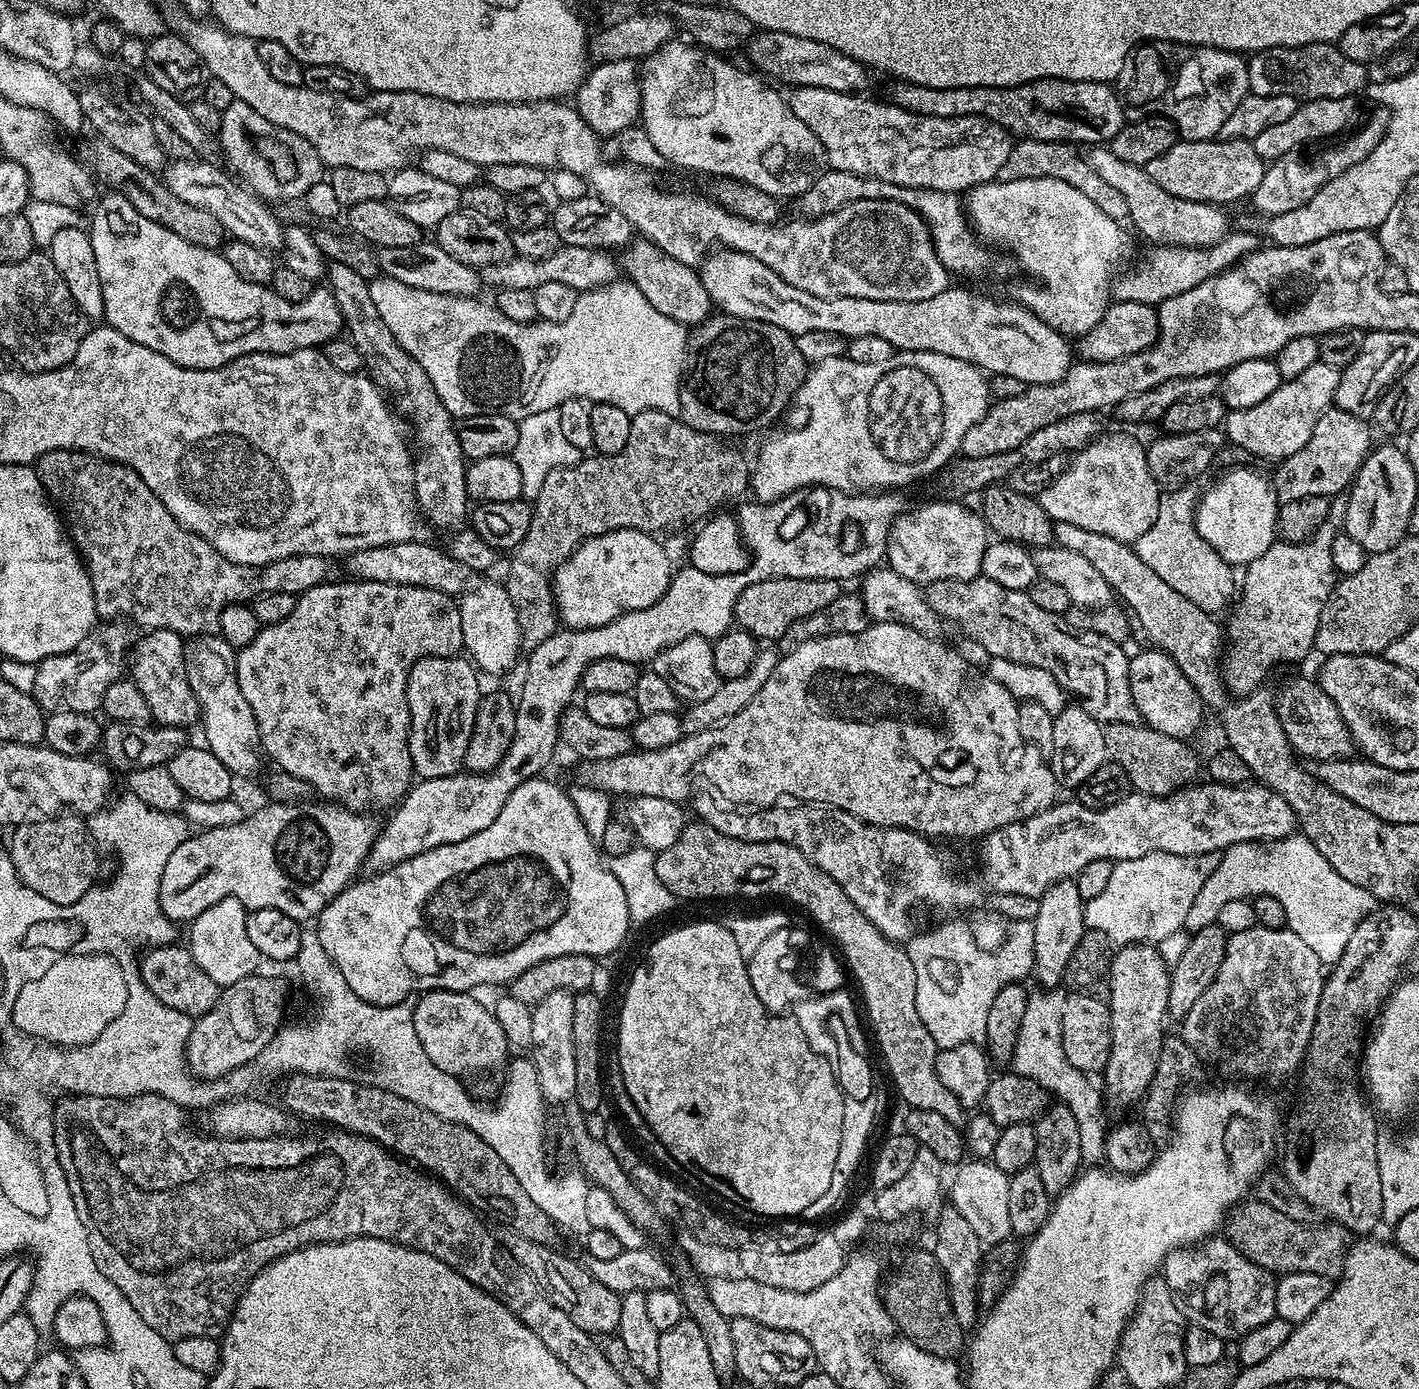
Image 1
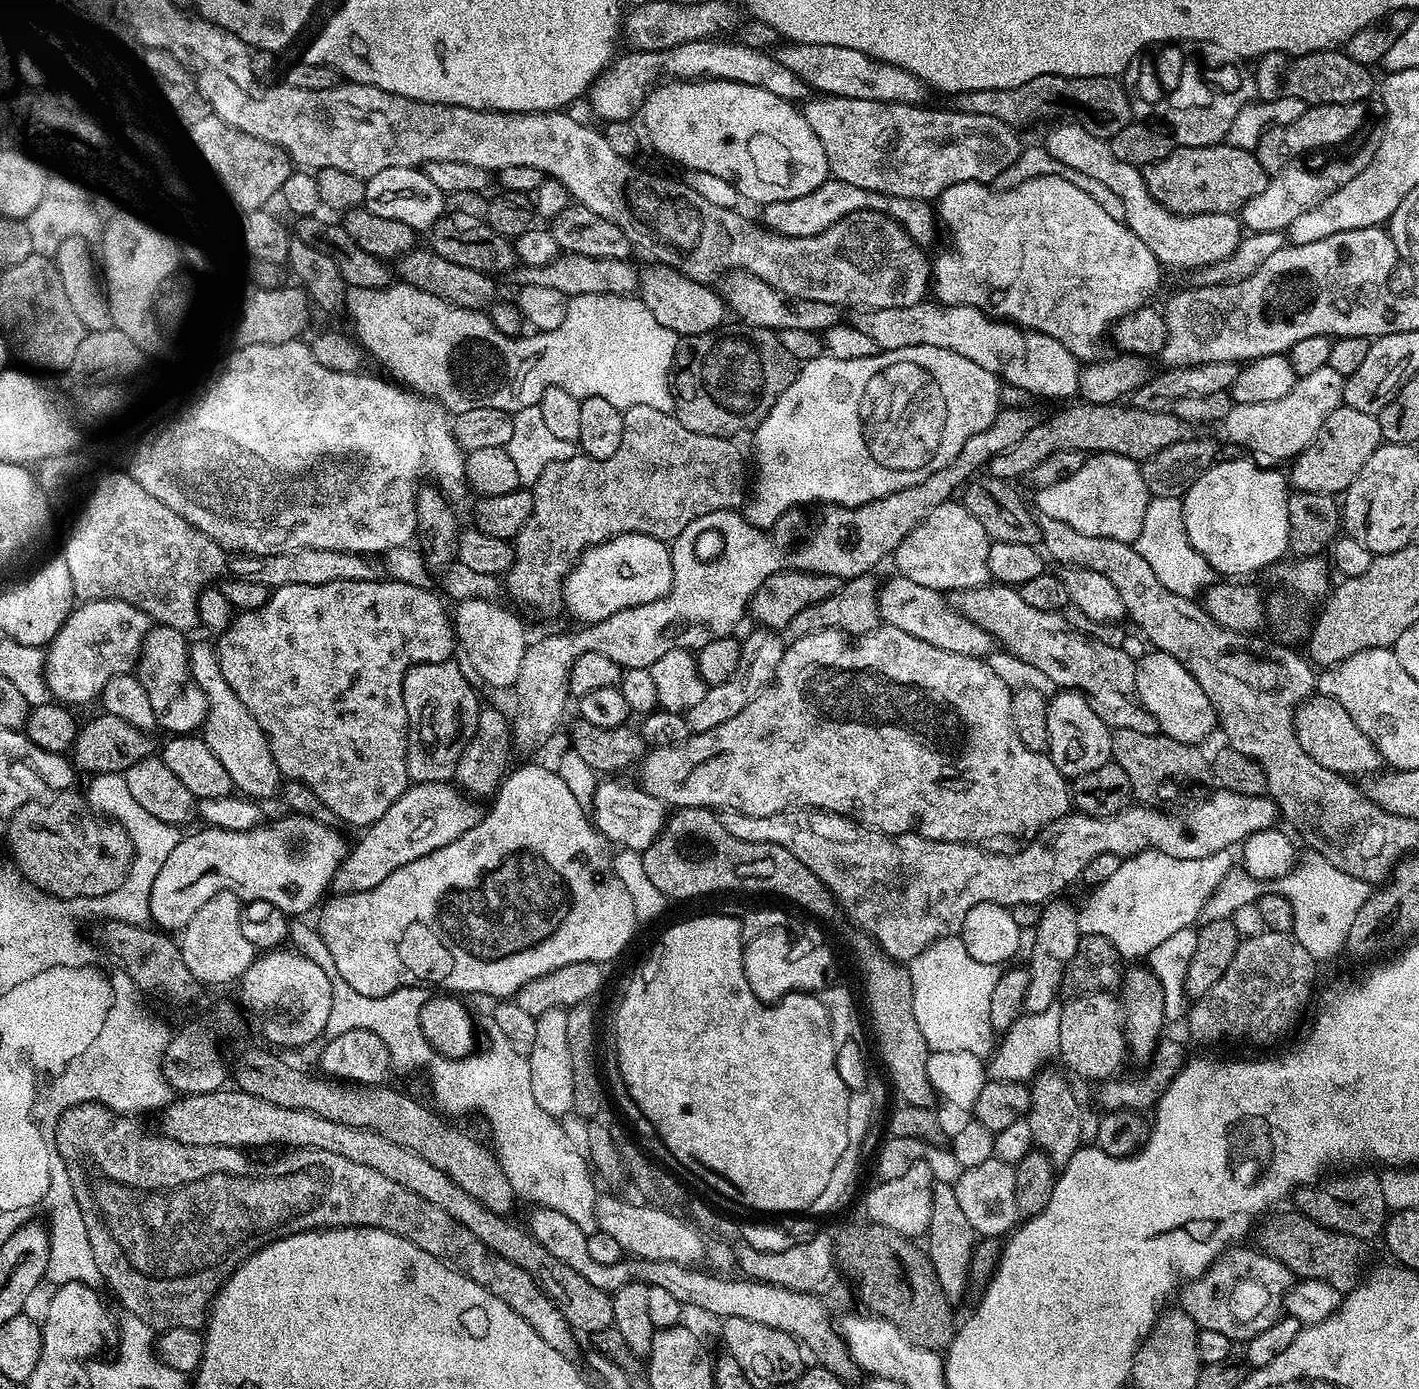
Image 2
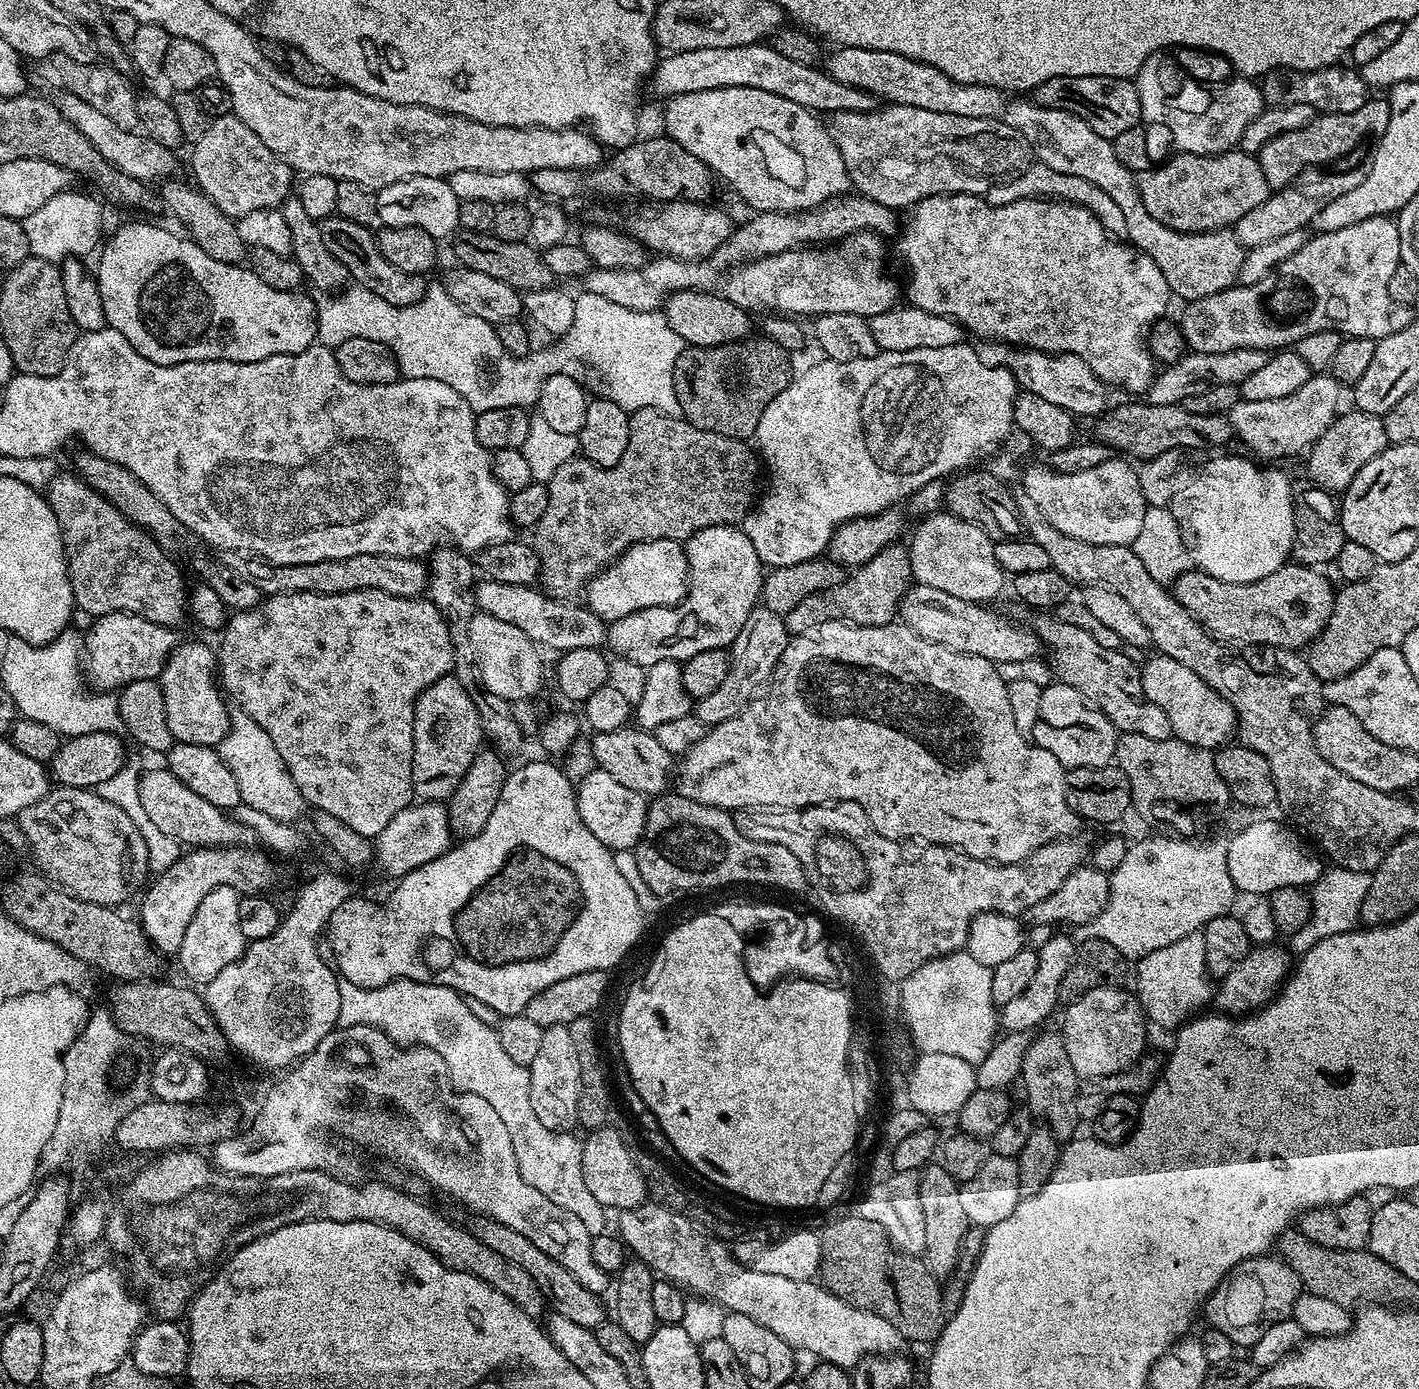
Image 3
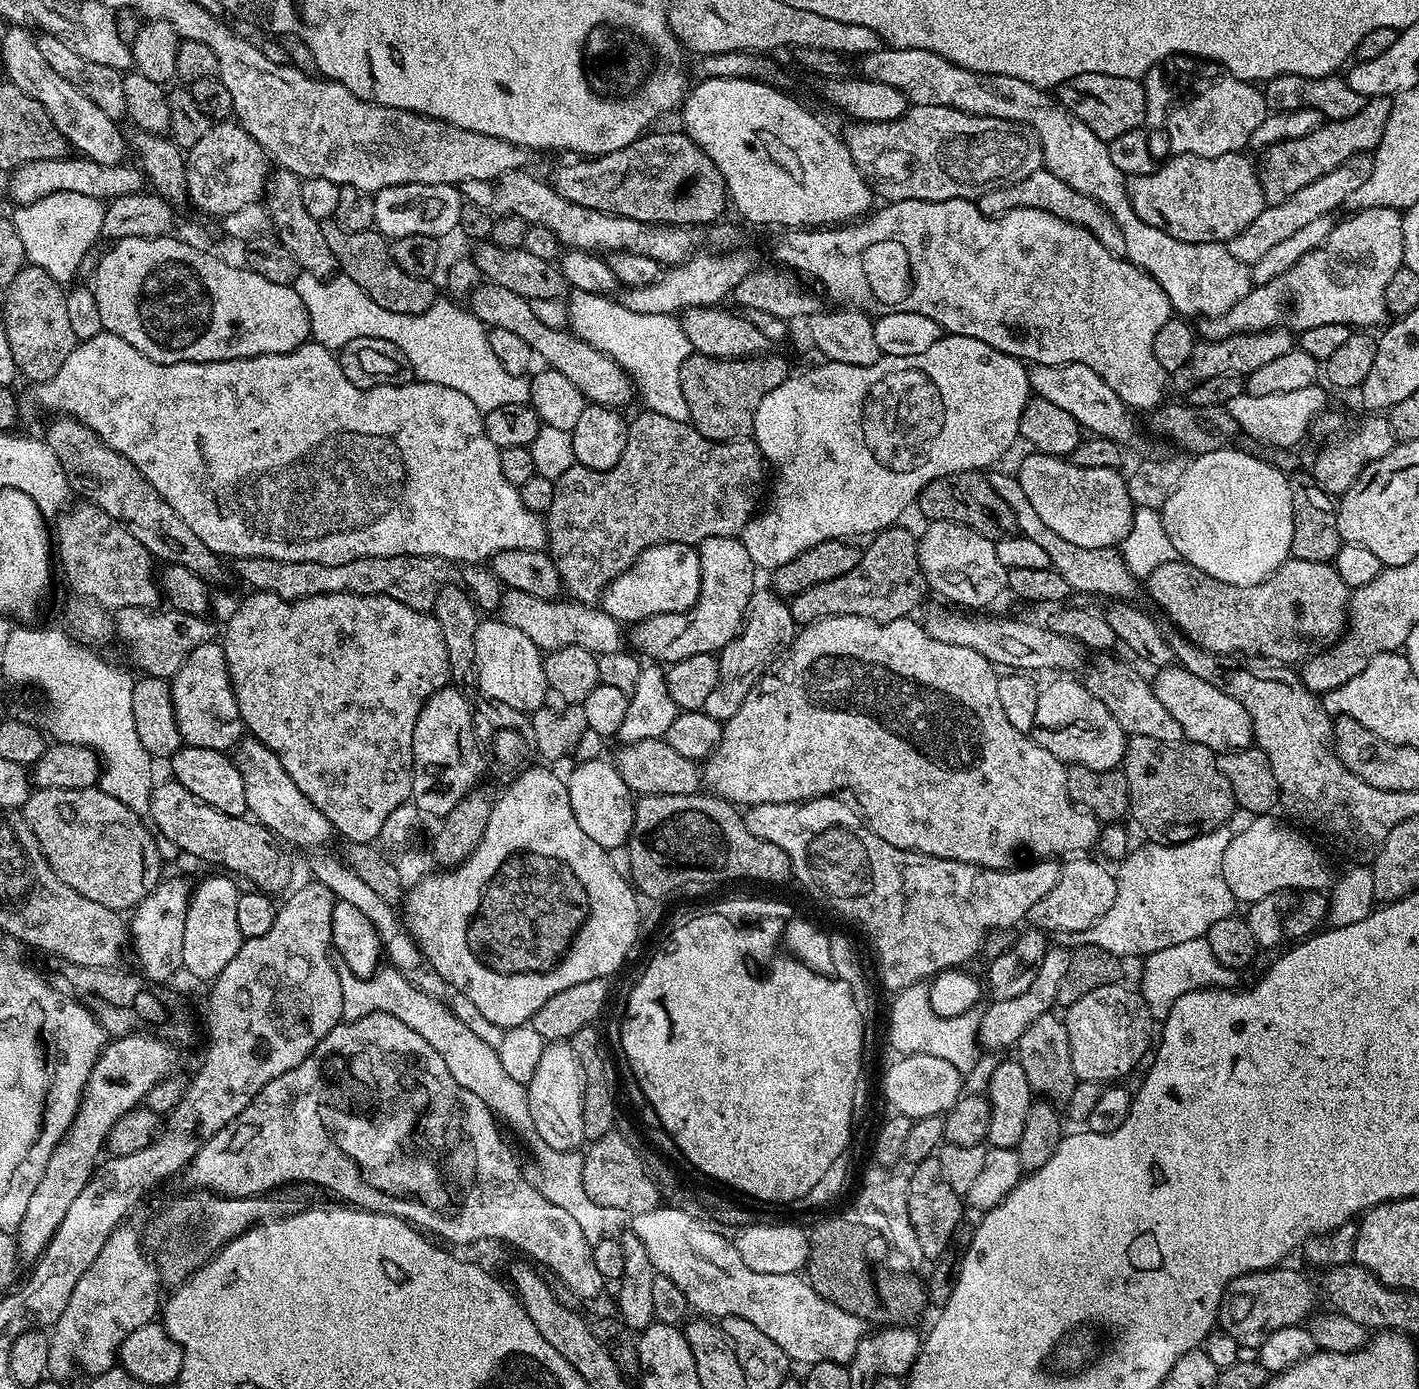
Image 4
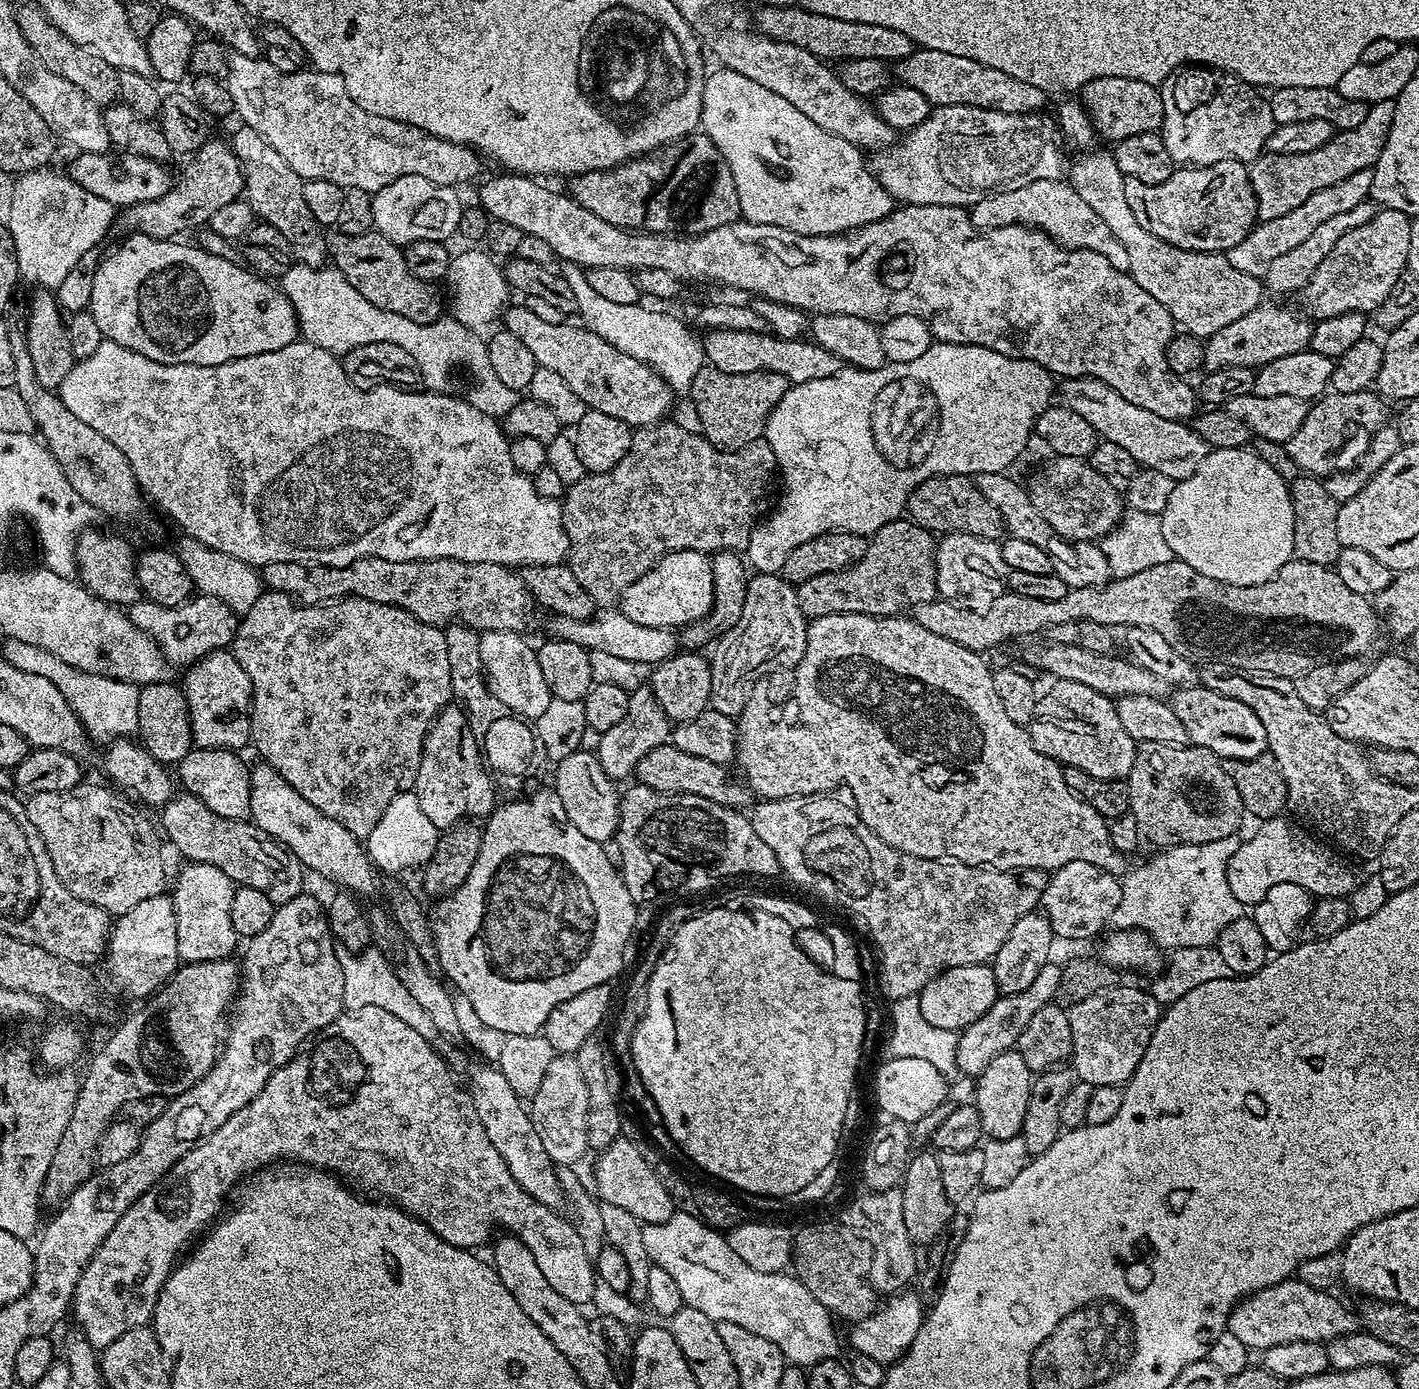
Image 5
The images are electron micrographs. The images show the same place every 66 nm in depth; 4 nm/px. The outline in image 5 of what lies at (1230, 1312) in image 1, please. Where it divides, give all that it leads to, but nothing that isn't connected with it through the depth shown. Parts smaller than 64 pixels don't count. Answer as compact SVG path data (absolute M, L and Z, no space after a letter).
M1299 1278L1266 1286L1237 1304L1228 1319L1227 1331L1235 1334L1250 1350L1280 1346L1282 1342L1327 1342L1357 1331L1358 1316L1331 1291L1314 1290Z

